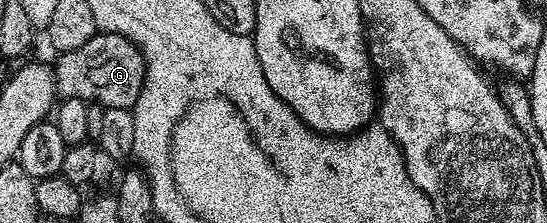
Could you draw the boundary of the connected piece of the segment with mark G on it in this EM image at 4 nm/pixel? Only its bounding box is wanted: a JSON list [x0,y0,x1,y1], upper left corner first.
[53,31,145,109]

